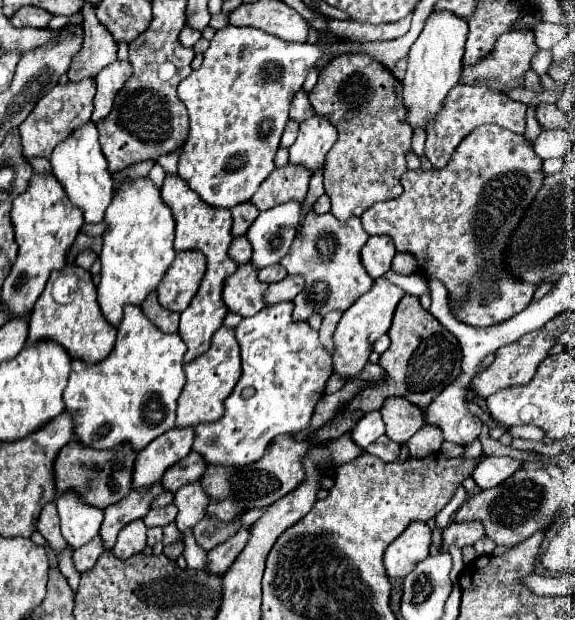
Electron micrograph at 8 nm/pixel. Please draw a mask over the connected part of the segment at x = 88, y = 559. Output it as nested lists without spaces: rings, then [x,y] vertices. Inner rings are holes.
[[[99,537],[93,539],[93,541],[89,541],[85,547],[75,549],[75,551],[73,551],[73,563],[75,563],[75,569],[77,569],[79,573],[89,571],[101,553],[103,553],[103,547],[101,547]]]

